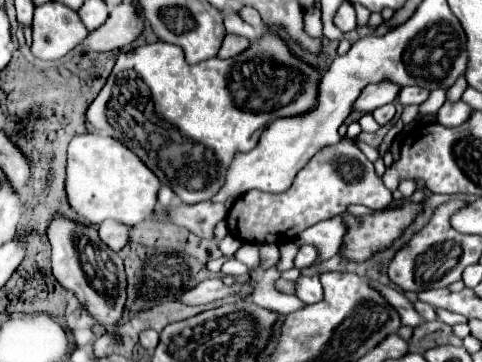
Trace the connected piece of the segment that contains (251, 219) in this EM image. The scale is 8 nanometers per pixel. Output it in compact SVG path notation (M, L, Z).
M344 138L342 142L322 148L294 178L292 186L280 194L268 194L260 190L250 190L240 196L230 214L228 228L230 234L244 242L258 244L288 244L302 230L330 220L346 210L348 204L362 204L372 210L384 210L392 202L392 192L382 184L380 176L376 176L374 164L352 144L352 140Z

